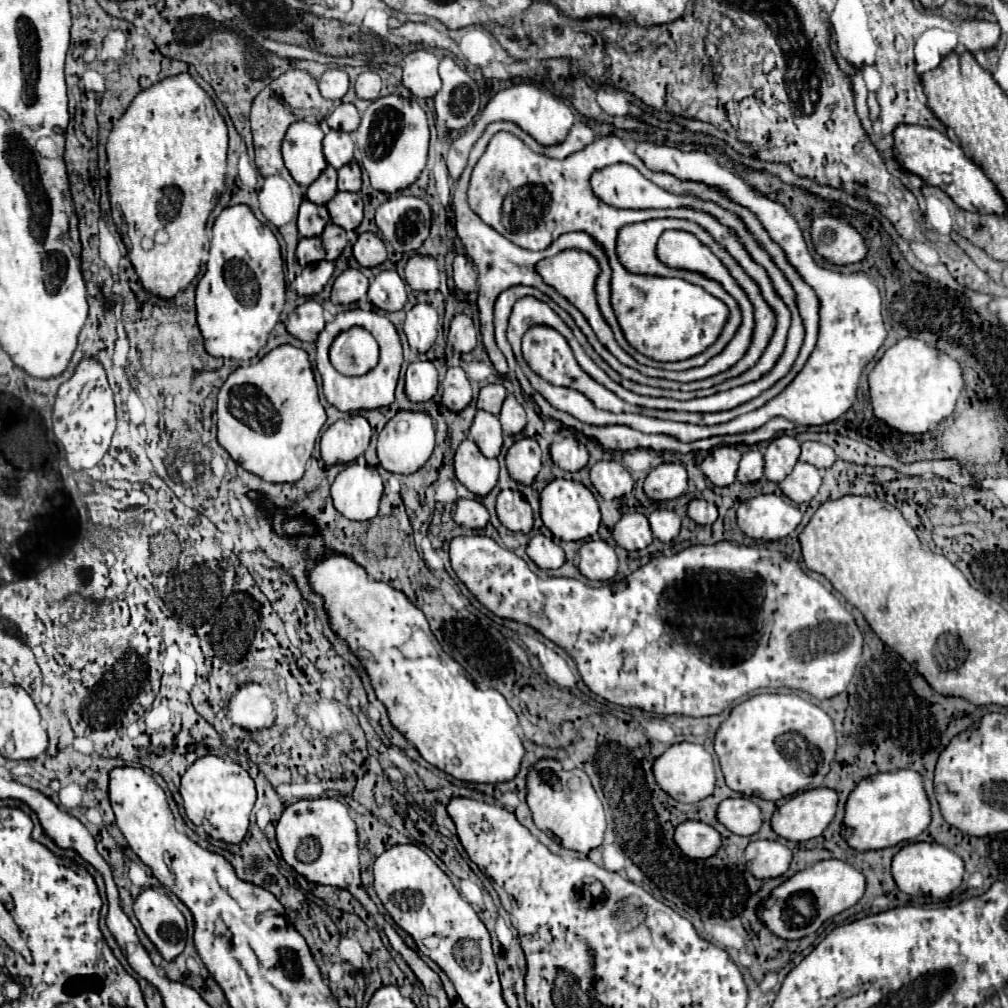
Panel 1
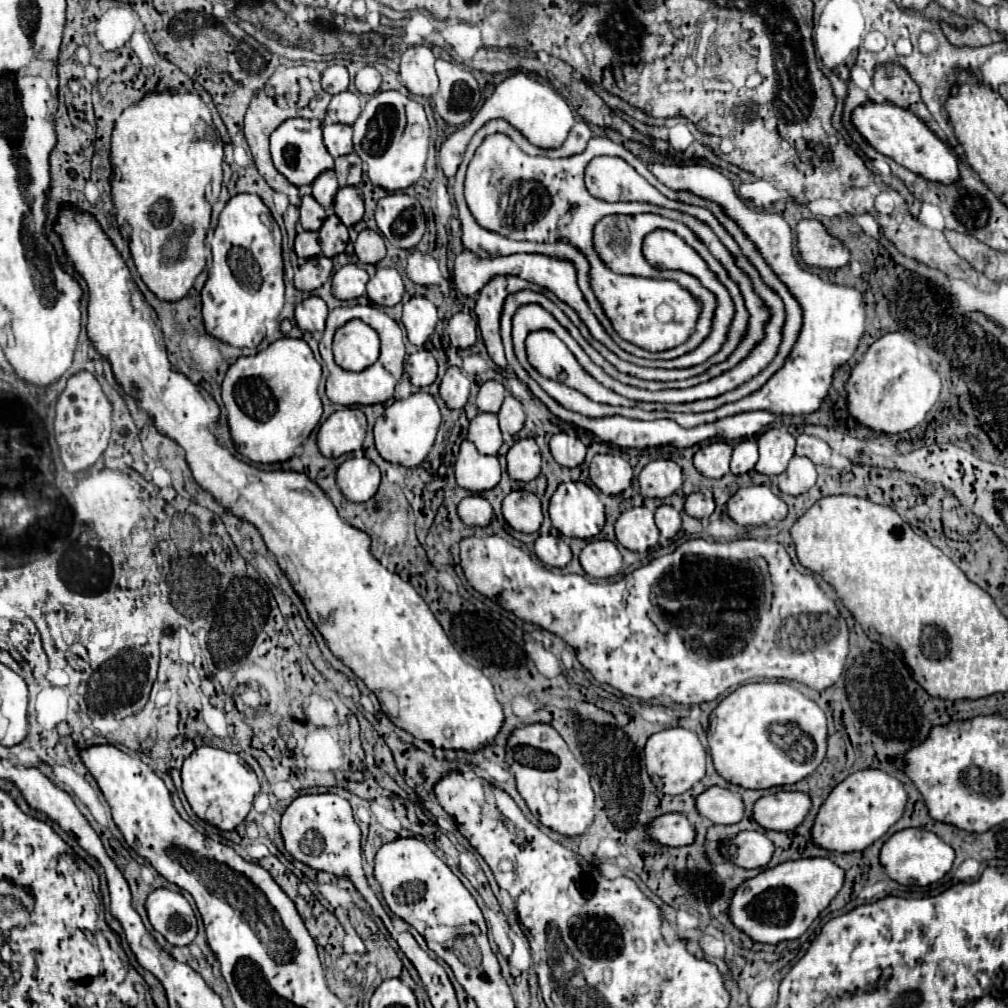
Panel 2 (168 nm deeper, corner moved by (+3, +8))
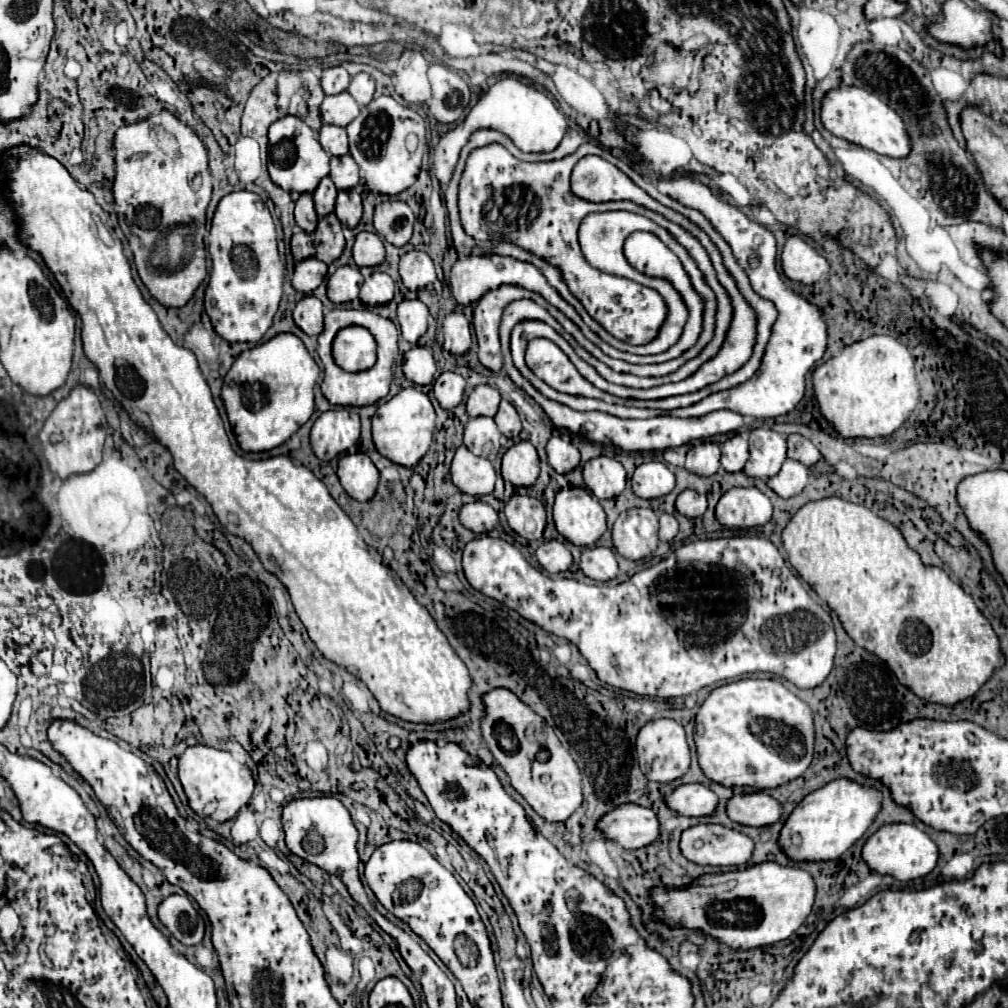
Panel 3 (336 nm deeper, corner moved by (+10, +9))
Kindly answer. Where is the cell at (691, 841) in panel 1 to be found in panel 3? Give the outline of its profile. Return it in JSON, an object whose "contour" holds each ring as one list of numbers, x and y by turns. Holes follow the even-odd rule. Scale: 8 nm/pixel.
{"contour":[[639,805,617,807,617,811,611,811,601,819,599,829,607,839,617,841,625,849,647,847,661,835,657,815]]}

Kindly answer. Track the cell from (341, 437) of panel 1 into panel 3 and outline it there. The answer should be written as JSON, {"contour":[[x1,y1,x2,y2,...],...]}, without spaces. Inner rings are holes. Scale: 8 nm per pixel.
{"contour":[[337,407,321,413,311,427,311,447,321,461,351,449,359,439,359,413,351,407]]}

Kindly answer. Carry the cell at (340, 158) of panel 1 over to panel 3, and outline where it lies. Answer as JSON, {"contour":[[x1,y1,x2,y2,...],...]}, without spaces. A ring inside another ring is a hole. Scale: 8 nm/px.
{"contour":[[323,125,319,131,319,143,327,151,327,155,345,155,347,149,347,133,337,125]]}

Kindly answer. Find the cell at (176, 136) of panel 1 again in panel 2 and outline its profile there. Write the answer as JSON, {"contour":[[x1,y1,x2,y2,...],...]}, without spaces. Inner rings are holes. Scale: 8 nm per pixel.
{"contour":[[186,90,148,94,140,102,126,108,116,120,112,134,112,170,116,178,112,178,111,188,115,219,118,226,128,234,126,240,130,244,140,278,160,300,172,302,184,298,206,266,204,240,212,212,212,204,206,198,206,186,210,184,212,192,218,192,222,184,222,142,218,142,216,136,218,132,214,130,208,106,200,100,200,96],[174,230,184,230,184,234,188,234,186,250,182,252,180,260,162,264,160,248,166,242,168,232],[142,232,148,232,148,244,144,244]]}

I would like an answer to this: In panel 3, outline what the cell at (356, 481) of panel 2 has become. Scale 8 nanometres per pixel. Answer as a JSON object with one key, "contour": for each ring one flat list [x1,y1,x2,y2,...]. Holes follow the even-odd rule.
{"contour":[[347,453,339,459,337,477,349,497,369,501,379,483,379,471,365,453]]}

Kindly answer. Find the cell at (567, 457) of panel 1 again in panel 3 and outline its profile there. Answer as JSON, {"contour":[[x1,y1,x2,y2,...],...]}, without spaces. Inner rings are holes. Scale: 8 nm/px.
{"contour":[[570,433,552,436,547,441,547,459,557,473,569,473,579,465,579,449,573,444]]}

